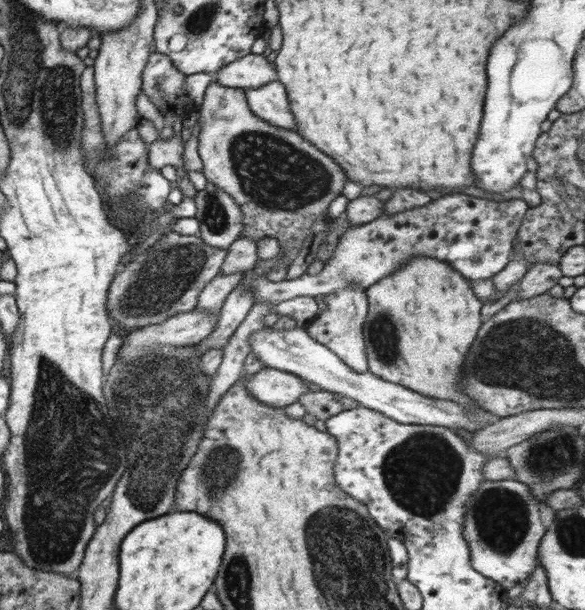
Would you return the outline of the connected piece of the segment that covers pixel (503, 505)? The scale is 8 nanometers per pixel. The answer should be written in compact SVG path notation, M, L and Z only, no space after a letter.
M515 479L484 480L479 489L476 489L475 493L471 494L469 501L466 502L462 533L469 547L471 566L481 575L496 581L505 591L519 583L526 583L537 566L539 545L546 531L541 518L539 518L540 503L534 499L535 496L530 492L529 487Z

